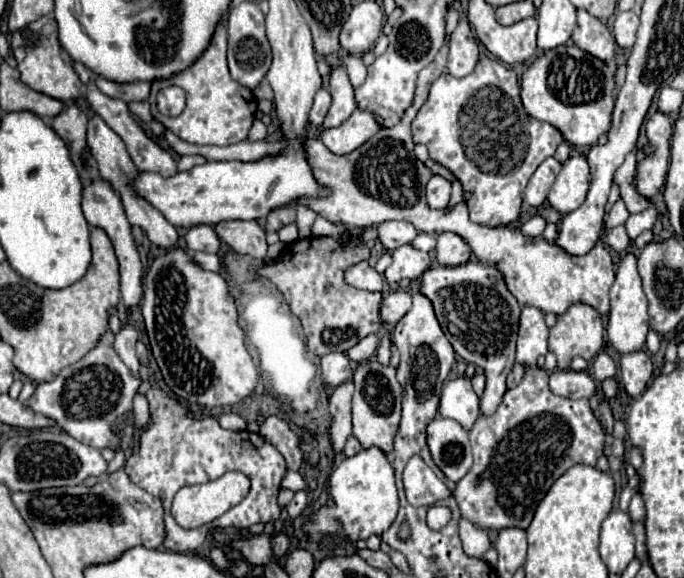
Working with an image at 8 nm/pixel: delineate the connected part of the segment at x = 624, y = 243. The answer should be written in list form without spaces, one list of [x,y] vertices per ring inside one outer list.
[[[617,226],[617,228],[613,228],[613,230],[609,230],[605,234],[605,244],[609,248],[613,248],[615,252],[623,252],[629,246],[629,242],[631,240],[629,240],[629,236],[625,232],[625,226]]]

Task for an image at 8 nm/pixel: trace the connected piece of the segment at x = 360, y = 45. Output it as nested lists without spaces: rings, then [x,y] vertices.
[[[359,2],[353,6],[349,20],[341,28],[341,46],[349,54],[365,54],[369,52],[385,24],[383,6],[377,2]]]

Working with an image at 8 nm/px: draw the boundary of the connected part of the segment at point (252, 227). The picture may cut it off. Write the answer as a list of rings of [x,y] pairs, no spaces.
[[[229,220],[219,222],[215,232],[221,242],[233,248],[237,254],[249,254],[253,258],[263,260],[267,254],[265,230],[257,220]]]

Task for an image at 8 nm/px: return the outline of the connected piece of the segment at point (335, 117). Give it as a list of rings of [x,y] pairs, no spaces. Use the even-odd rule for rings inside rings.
[[[339,66],[339,68],[335,68],[331,72],[329,92],[333,96],[333,102],[331,102],[331,108],[329,108],[327,116],[325,116],[323,128],[341,126],[353,114],[353,110],[357,108],[355,98],[353,98],[353,86],[351,86],[343,66]]]

